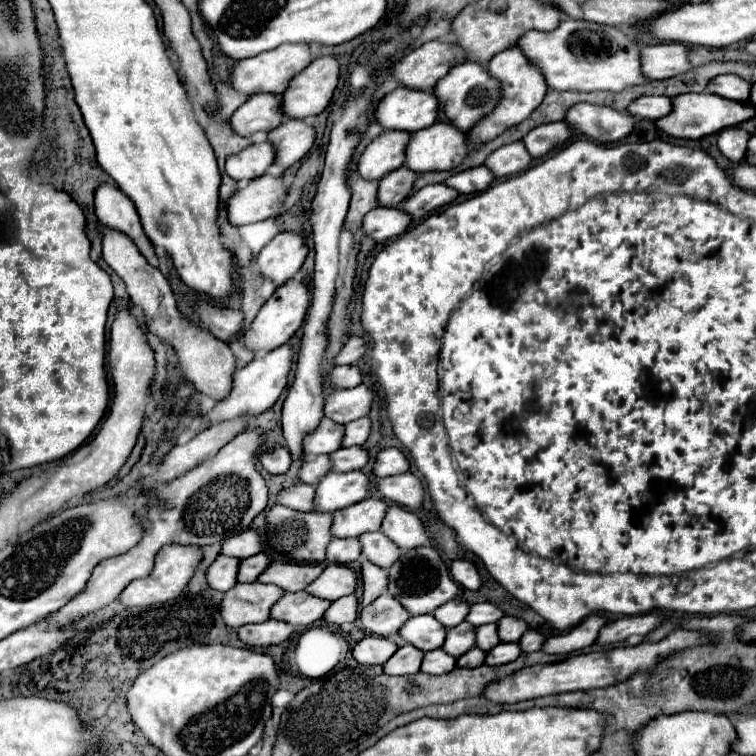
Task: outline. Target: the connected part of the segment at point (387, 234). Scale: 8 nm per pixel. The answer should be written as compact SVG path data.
M378 207L366 213L366 221L362 225L364 233L370 235L374 241L388 241L402 235L412 223L412 217L402 209Z

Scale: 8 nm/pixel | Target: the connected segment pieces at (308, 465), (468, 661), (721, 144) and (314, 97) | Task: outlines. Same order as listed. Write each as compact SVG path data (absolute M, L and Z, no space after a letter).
M318 455L316 459L304 461L300 469L300 479L310 485L318 485L318 481L332 471L332 461L328 455Z
M478 647L470 649L468 653L464 653L462 657L458 657L458 667L480 667L486 659L486 653Z
M728 127L728 129L720 131L720 135L718 135L718 149L730 161L740 163L746 157L748 139L750 139L750 133L746 133L744 129L740 129L740 127Z
M334 57L314 59L302 73L298 73L284 93L284 115L306 119L322 113L338 85L340 63Z

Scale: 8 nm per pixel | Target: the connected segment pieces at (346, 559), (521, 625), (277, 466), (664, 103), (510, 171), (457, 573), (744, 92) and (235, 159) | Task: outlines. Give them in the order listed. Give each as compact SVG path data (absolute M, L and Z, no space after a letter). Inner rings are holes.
M332 539L326 549L326 559L330 563L352 563L360 557L360 541L358 539Z
M502 617L502 621L498 621L498 635L502 641L512 643L512 641L520 641L520 637L528 631L526 621L518 619L518 617Z
M276 447L272 451L266 451L260 455L260 461L262 461L262 467L270 473L270 475L282 475L290 469L290 463L292 463L292 457L290 453L284 449L284 447Z
M638 97L638 101L632 101L630 109L626 111L630 111L638 119L658 121L672 111L672 99L670 97Z
M514 141L498 151L494 151L488 159L486 159L486 167L490 167L490 171L496 177L510 177L516 175L524 169L528 169L532 163L530 153L526 151L522 141Z
M466 559L452 561L450 573L452 573L452 579L456 583L460 583L462 587L466 587L470 591L478 591L480 585L482 585L482 579L480 579L480 575L478 575L478 571L476 571L472 561L466 561Z
M718 75L714 77L710 83L708 83L708 91L714 93L714 95L720 95L720 97L726 97L726 95L736 95L736 99L732 101L748 101L750 97L750 89L752 85L748 81L744 81L742 77L738 75Z
M270 141L250 145L242 153L236 153L226 159L226 173L236 179L256 179L264 175L266 169L274 163L274 145Z

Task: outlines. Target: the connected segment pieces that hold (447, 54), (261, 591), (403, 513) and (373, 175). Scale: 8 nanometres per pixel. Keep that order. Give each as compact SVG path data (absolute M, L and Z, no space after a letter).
M434 39L406 53L392 65L392 71L402 87L432 91L434 85L462 61L466 61L466 51L458 43Z
M236 583L224 593L220 613L228 627L242 627L246 623L262 623L270 619L270 607L284 595L278 585Z
M392 505L382 521L382 533L386 533L400 549L416 549L428 543L422 521L400 505Z
M384 131L376 137L362 153L358 171L366 179L382 179L390 171L406 163L406 145L410 133L406 131Z

